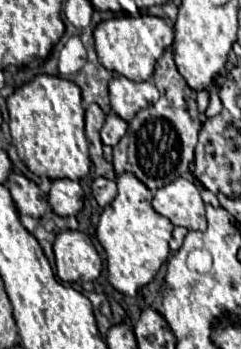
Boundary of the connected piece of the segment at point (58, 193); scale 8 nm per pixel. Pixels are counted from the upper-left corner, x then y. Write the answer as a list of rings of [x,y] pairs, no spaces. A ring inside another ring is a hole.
[[[70,179],[52,181],[52,189],[48,193],[48,203],[60,217],[78,215],[82,211],[82,187]]]

